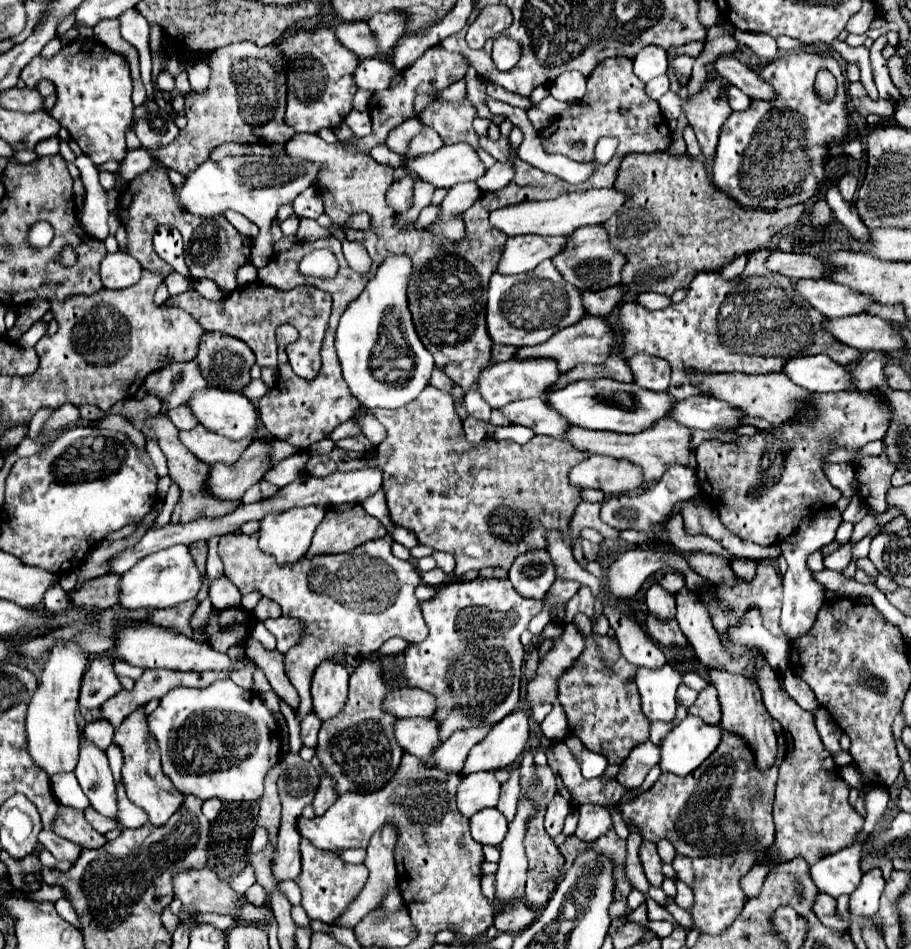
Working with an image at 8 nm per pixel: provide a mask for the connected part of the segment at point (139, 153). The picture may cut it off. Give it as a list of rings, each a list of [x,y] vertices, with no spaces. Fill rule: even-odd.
[[[136,148],[136,150],[128,150],[126,158],[122,160],[120,166],[120,176],[118,180],[134,180],[140,172],[146,172],[152,166],[162,166],[158,160],[154,160],[150,156],[150,152],[146,148]]]

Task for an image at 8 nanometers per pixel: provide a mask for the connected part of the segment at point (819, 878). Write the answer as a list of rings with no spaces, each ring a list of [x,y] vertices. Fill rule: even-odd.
[[[854,844],[836,854],[824,856],[814,866],[810,866],[812,880],[816,882],[820,892],[830,894],[832,898],[838,898],[842,894],[852,894],[862,880],[860,852],[862,848]]]

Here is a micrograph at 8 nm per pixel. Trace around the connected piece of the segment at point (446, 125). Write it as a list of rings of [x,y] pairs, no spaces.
[[[465,99],[459,103],[439,102],[432,104],[432,108],[426,108],[420,114],[420,120],[434,128],[444,144],[456,144],[468,142],[476,148],[480,160],[484,160],[486,166],[494,164],[494,158],[476,142],[476,132],[472,128],[472,120],[477,117],[472,103]]]

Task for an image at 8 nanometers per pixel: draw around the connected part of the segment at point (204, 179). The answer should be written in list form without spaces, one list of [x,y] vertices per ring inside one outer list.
[[[240,156],[240,158],[224,158],[220,160],[220,166],[212,160],[206,160],[200,168],[196,168],[190,176],[186,176],[186,182],[180,190],[174,190],[176,196],[180,198],[180,204],[194,216],[218,216],[222,214],[224,210],[236,210],[240,214],[244,214],[248,220],[252,220],[258,228],[260,228],[260,235],[254,239],[254,245],[251,246],[250,262],[256,266],[256,268],[262,268],[264,264],[268,264],[268,260],[272,258],[272,246],[274,246],[274,240],[270,238],[270,226],[272,226],[272,220],[276,218],[278,210],[284,206],[284,204],[292,204],[294,198],[304,192],[306,188],[312,188],[316,186],[318,182],[318,164],[314,162],[308,162],[308,160],[294,160],[290,156],[284,156],[284,158],[268,158],[268,156]]]

